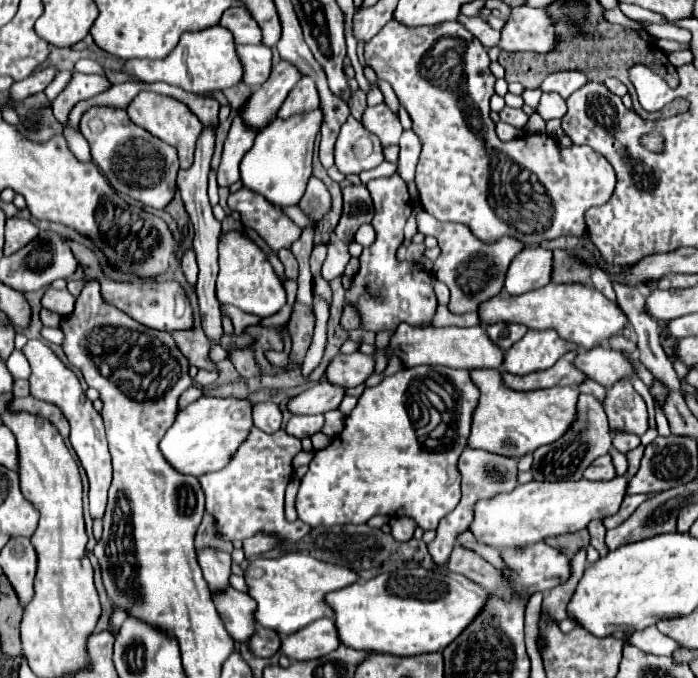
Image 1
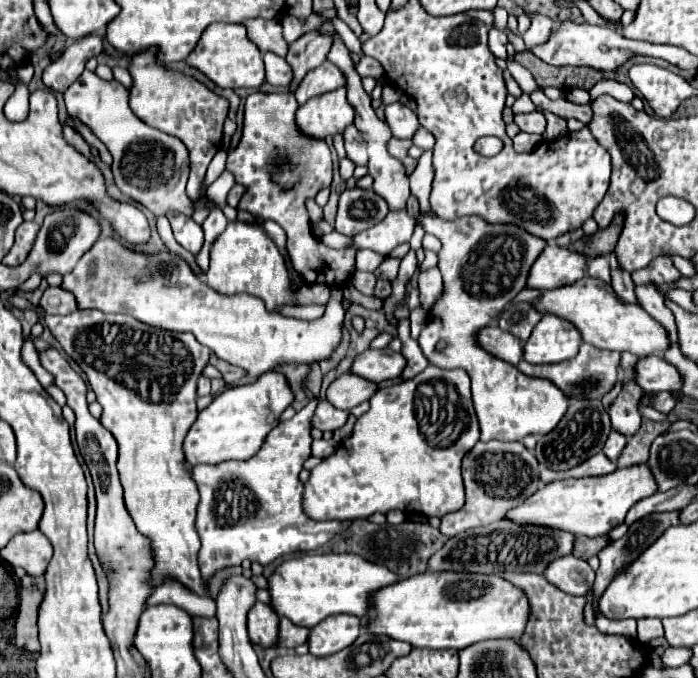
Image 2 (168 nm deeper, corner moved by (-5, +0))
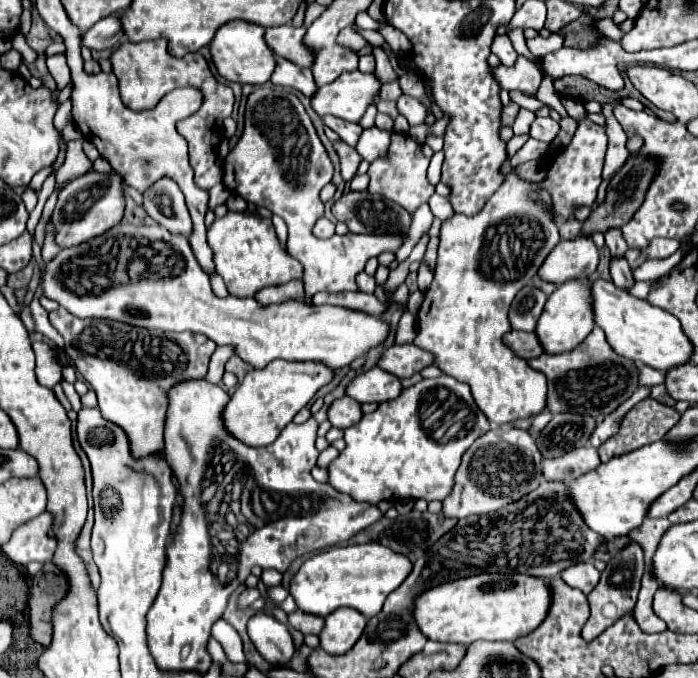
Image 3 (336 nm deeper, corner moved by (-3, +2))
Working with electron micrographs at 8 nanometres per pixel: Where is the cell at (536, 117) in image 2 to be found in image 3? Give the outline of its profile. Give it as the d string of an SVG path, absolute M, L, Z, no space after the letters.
M549 116L547 118L535 118L535 122L531 124L531 132L529 132L531 138L541 140L545 144L551 144L557 134L559 134L559 124Z

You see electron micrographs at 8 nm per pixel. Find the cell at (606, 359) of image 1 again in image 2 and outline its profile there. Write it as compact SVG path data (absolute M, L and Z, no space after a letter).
M651 354L651 358L639 358L635 364L635 382L645 392L659 392L659 390L681 390L679 372L665 362L661 354Z

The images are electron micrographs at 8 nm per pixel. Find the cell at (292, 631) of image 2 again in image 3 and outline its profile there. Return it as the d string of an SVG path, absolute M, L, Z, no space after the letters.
M301 610L289 614L289 624L297 630L301 630L303 634L319 634L323 630L323 624L325 624L325 618L319 618L319 616L309 616Z

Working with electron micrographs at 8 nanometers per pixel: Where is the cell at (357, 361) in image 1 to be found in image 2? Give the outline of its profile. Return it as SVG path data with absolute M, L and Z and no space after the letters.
M365 350L361 352L351 366L355 376L367 378L369 382L383 382L397 378L405 366L405 358L391 350Z

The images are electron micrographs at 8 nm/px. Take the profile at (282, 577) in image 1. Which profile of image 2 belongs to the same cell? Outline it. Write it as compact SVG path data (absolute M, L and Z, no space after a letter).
M303 554L281 562L267 578L271 608L277 616L287 616L295 626L313 628L331 614L367 614L367 594L397 580L385 566L371 564L355 554Z

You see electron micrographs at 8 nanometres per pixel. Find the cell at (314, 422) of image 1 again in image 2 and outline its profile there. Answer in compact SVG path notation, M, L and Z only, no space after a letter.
M321 400L317 410L315 410L315 418L311 420L311 428L319 428L319 430L337 430L345 424L347 420L345 410L335 410L327 400Z

